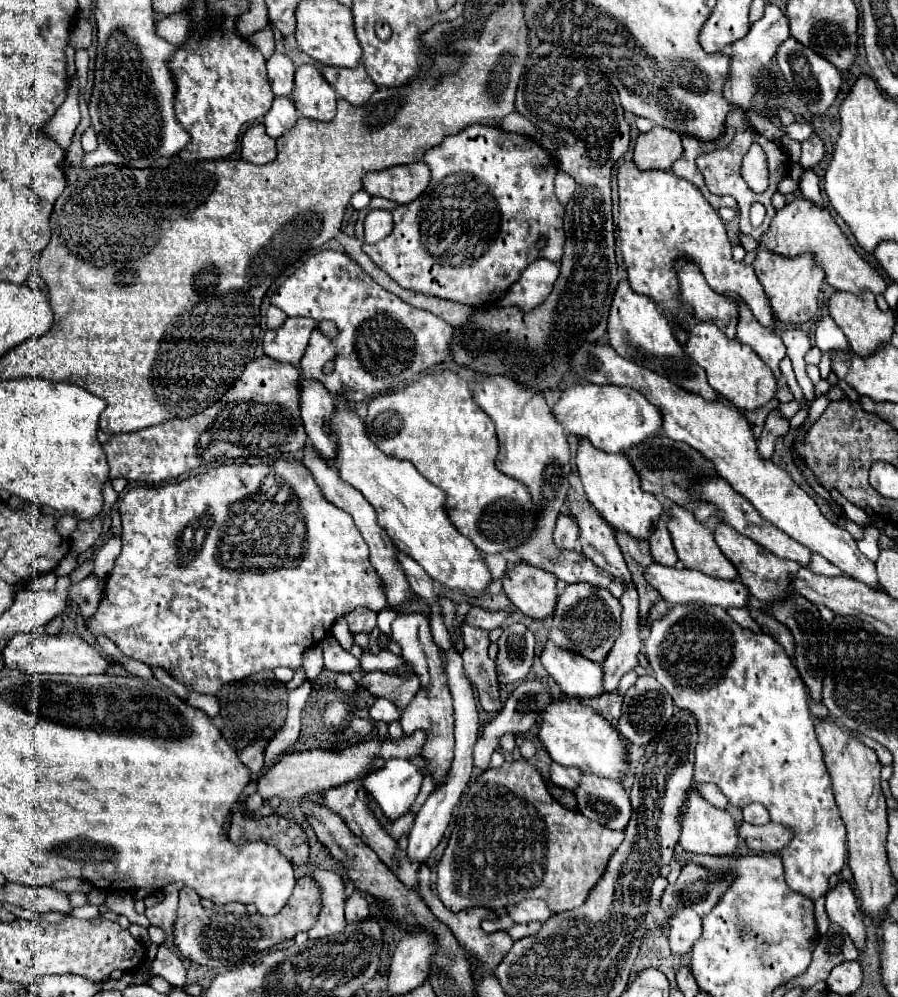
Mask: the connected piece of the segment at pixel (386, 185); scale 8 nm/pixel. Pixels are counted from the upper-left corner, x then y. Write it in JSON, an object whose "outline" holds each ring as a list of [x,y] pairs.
{"outline":[[[426,163],[398,165],[384,171],[374,171],[362,177],[364,191],[372,197],[384,197],[396,203],[414,201],[430,183],[430,169]]]}

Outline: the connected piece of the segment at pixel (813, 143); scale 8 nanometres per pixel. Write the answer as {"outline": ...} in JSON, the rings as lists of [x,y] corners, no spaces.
{"outline":[[[816,133],[810,139],[802,141],[802,157],[800,157],[800,163],[804,167],[814,167],[816,163],[820,163],[822,157],[824,157],[824,143],[822,143],[822,139]]]}

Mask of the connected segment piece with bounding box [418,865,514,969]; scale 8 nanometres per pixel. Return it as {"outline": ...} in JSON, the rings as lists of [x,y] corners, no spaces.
{"outline":[[[422,865],[420,867],[420,873],[418,873],[418,877],[420,877],[420,885],[422,885],[422,895],[424,895],[424,901],[428,903],[428,907],[430,907],[430,911],[444,923],[444,925],[448,925],[450,929],[452,929],[452,933],[456,935],[456,939],[466,947],[466,951],[470,951],[478,961],[482,961],[482,965],[484,967],[488,967],[488,969],[496,969],[498,967],[498,963],[502,961],[502,957],[508,953],[508,949],[510,949],[510,945],[514,943],[504,931],[498,931],[498,933],[486,933],[482,931],[482,927],[480,927],[480,922],[482,918],[485,918],[485,914],[497,914],[492,910],[486,910],[483,907],[472,907],[466,909],[466,911],[460,911],[460,913],[450,913],[444,905],[442,905],[442,901],[438,901],[438,897],[428,889],[428,885],[430,885],[430,869],[426,867],[426,865]]]}

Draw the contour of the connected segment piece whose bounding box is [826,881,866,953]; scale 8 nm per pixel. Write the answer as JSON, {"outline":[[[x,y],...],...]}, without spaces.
{"outline":[[[840,881],[832,891],[826,895],[826,913],[832,923],[838,923],[848,937],[854,941],[856,949],[864,953],[866,945],[866,925],[860,903],[850,889],[848,881]]]}

